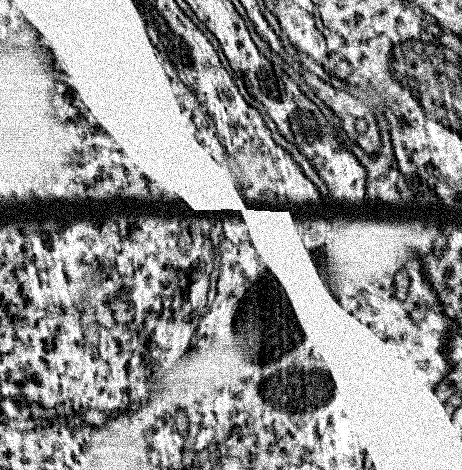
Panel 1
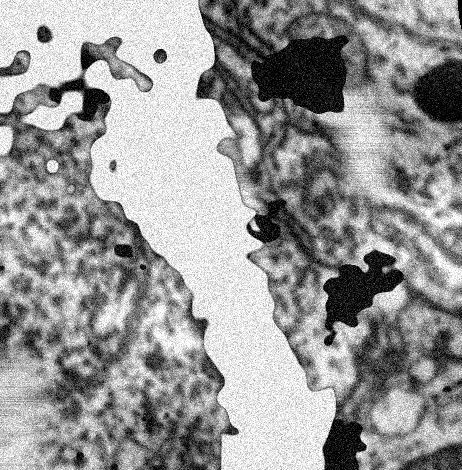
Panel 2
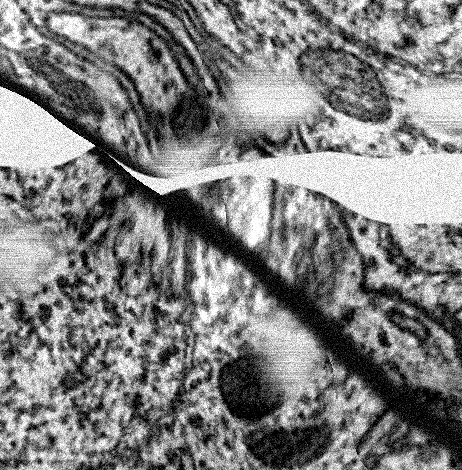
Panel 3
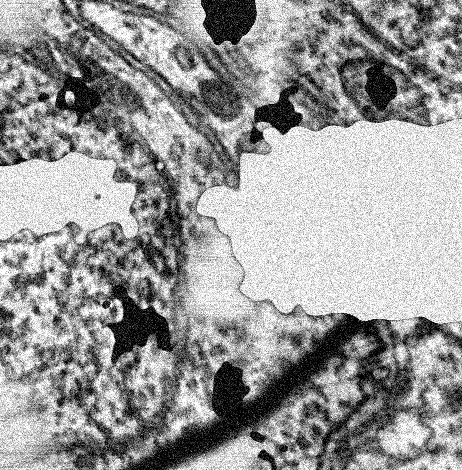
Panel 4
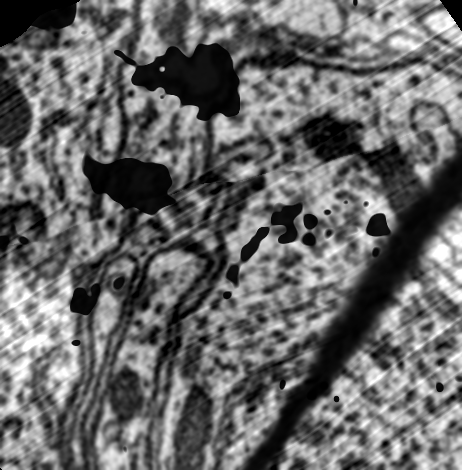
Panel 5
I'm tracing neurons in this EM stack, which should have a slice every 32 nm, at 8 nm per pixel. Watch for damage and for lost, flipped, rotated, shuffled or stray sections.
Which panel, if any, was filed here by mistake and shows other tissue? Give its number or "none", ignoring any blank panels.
none

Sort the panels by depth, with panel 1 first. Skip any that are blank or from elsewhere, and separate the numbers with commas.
1, 3, 4, 2, 5

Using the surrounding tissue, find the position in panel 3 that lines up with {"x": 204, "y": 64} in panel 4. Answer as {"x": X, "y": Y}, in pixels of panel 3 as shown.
{"x": 177, "y": 65}

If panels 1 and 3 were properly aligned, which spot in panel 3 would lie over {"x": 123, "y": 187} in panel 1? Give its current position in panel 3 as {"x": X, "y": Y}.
{"x": 107, "y": 181}

